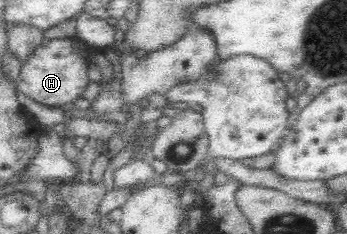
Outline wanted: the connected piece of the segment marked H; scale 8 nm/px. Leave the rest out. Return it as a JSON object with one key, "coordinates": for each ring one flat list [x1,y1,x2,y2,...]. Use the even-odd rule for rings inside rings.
{"coordinates":[[78,37,44,39,23,62,16,82,26,97,47,107,76,101,88,86,88,63,91,49]]}

